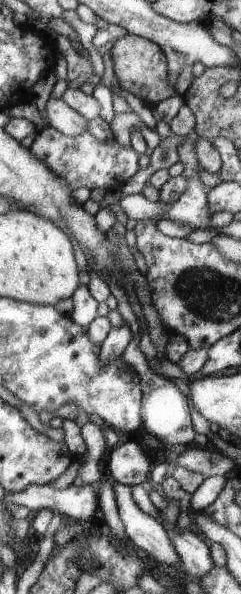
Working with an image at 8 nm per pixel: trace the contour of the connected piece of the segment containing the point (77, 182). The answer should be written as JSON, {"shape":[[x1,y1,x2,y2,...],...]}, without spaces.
{"shape":[[49,126,37,133,34,143,29,148,36,158,42,160,57,174,64,176,73,189,88,187,91,190,104,189,106,193,118,191,125,181,140,170,140,155,132,147,123,148,117,141,115,145,108,145,90,134,87,129,80,135,67,136]]}

